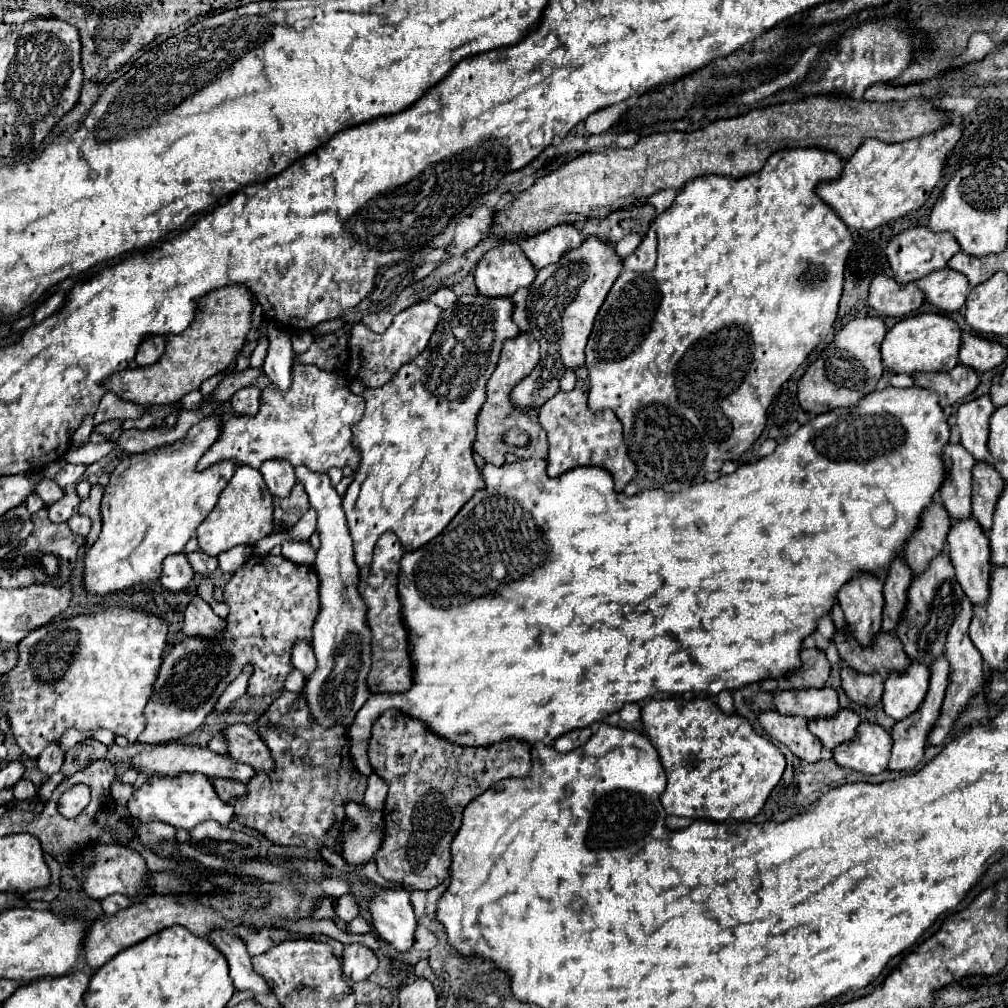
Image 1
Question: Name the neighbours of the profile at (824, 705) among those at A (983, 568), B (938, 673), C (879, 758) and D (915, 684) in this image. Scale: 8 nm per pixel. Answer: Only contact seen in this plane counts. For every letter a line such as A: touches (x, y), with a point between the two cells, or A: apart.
A: apart
B: apart
C: apart
D: apart

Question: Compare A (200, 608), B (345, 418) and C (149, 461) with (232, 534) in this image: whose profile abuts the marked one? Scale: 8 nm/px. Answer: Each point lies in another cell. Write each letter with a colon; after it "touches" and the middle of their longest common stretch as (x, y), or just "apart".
A: apart
B: touches (248, 465)
C: touches (217, 500)

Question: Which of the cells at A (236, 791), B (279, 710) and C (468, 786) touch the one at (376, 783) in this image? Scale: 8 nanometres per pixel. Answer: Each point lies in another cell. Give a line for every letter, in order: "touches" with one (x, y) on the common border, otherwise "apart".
A: apart
B: touches (365, 790)
C: touches (385, 784)

